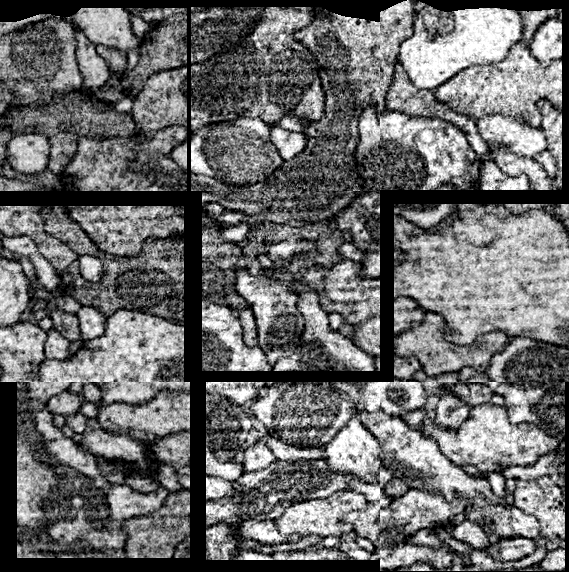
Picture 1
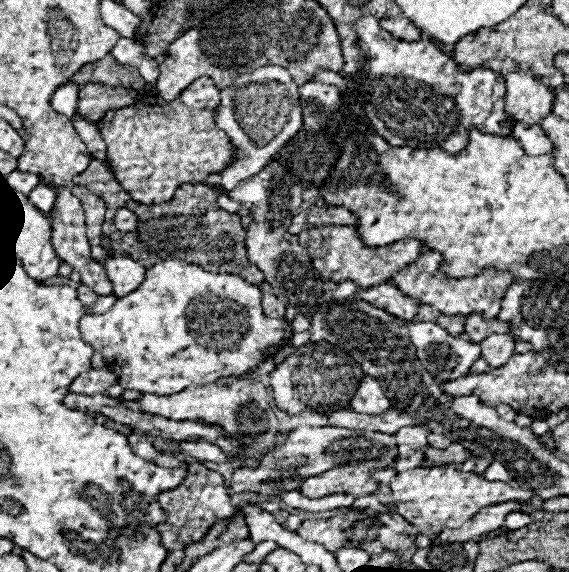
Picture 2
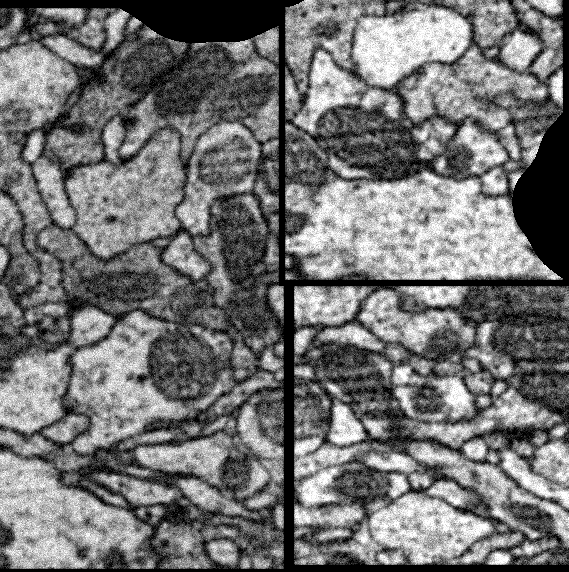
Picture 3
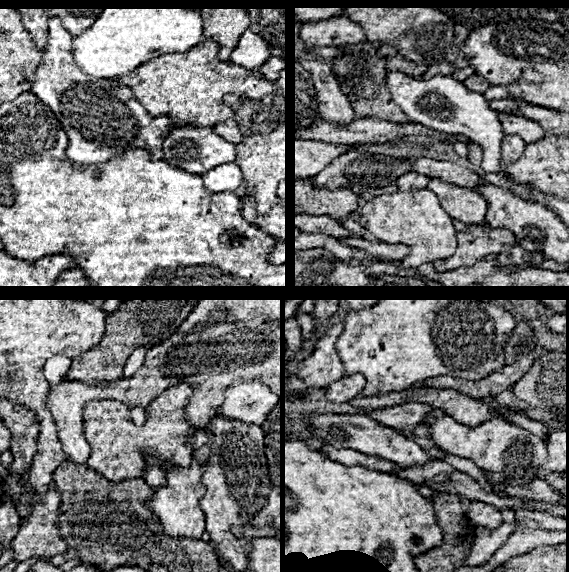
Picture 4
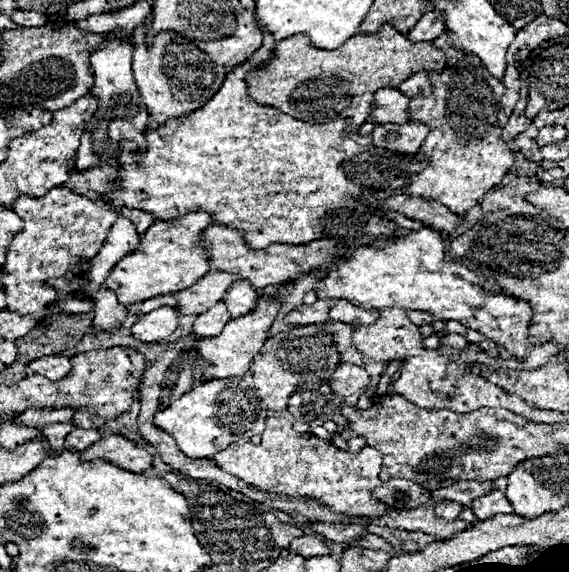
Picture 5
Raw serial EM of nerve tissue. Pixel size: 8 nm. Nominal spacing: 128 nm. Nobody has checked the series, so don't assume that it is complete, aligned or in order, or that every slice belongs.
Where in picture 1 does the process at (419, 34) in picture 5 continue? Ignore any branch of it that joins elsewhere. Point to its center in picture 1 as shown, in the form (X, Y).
(552, 41)

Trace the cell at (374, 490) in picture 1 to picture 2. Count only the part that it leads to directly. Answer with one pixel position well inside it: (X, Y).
(456, 454)

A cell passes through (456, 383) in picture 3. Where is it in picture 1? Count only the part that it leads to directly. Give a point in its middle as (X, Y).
(397, 391)

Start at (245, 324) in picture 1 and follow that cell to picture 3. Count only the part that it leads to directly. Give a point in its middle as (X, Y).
(245, 363)

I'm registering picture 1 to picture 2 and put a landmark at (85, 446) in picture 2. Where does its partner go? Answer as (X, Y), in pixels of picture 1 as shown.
(62, 464)

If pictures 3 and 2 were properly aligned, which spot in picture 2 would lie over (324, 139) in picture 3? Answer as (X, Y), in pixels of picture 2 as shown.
(365, 100)

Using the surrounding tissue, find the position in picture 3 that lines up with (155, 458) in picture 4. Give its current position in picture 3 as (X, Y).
(143, 218)

